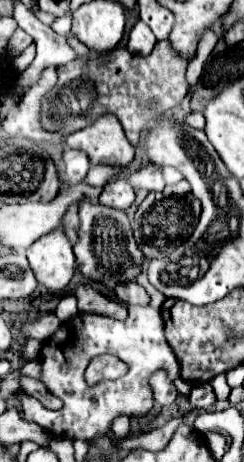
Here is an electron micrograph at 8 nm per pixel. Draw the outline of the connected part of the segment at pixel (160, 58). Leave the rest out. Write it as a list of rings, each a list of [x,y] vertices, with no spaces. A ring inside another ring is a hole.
[[[161,40],[155,44],[149,56],[135,56],[127,48],[119,46],[111,52],[97,54],[95,58],[79,58],[71,64],[65,64],[59,68],[59,80],[55,88],[41,100],[43,128],[67,136],[79,128],[85,128],[87,124],[93,124],[101,114],[111,112],[119,118],[127,140],[135,146],[155,114],[163,114],[179,106],[179,102],[187,96],[189,82],[185,74],[189,62],[189,58],[179,56],[173,50],[169,40]],[[151,102],[157,102],[157,110],[139,108],[141,104]]]

